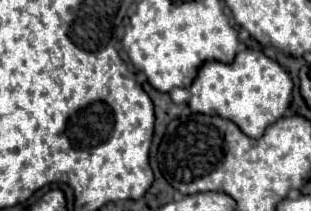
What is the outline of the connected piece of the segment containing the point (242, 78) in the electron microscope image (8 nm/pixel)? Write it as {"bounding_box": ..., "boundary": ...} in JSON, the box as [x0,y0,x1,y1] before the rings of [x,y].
{"bounding_box":[189,49,293,139],"boundary":[[[245,49],[241,53],[235,55],[235,61],[229,63],[221,63],[221,61],[207,61],[199,67],[199,73],[195,77],[195,81],[189,87],[189,107],[193,113],[203,113],[203,115],[219,115],[225,117],[229,121],[233,121],[245,135],[257,139],[263,135],[263,131],[275,123],[277,119],[281,119],[281,115],[285,113],[285,109],[289,107],[291,101],[291,91],[293,91],[293,83],[291,77],[287,75],[287,71],[273,59],[267,59],[261,51],[251,51]]]}

